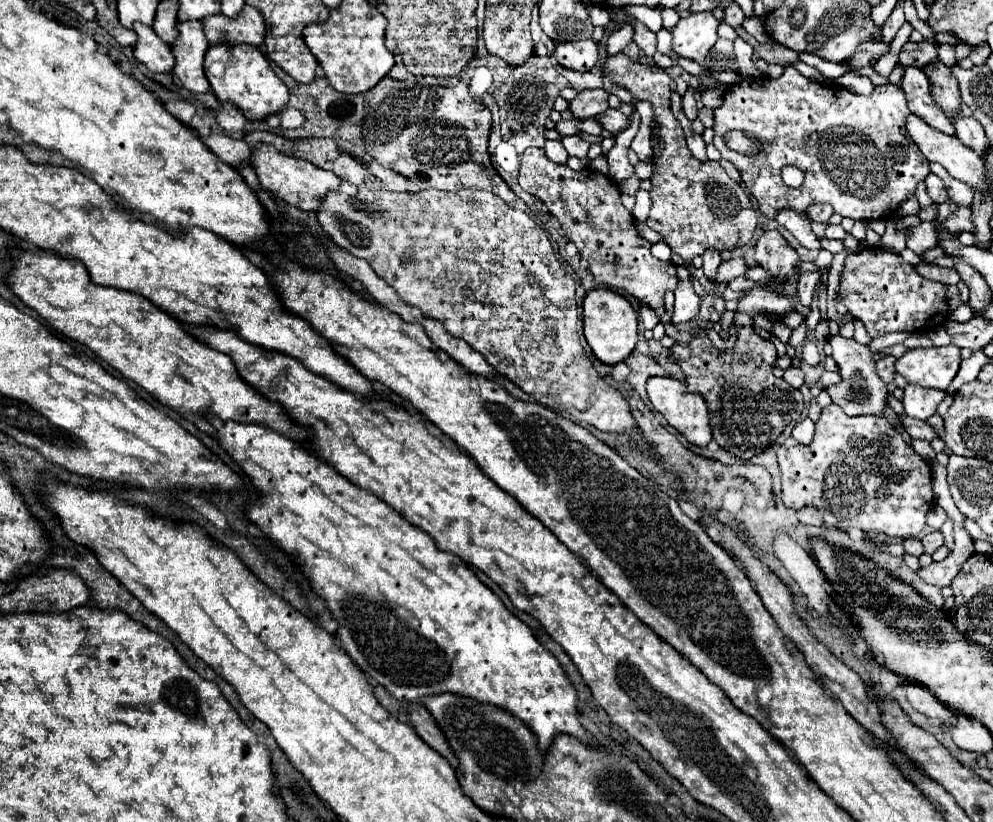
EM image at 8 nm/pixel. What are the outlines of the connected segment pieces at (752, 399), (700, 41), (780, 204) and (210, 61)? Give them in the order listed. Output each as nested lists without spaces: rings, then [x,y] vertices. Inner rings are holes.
[[[750,327],[740,329],[730,349],[716,349],[706,329],[696,329],[690,343],[674,343],[672,355],[686,375],[688,391],[700,393],[706,399],[714,439],[740,459],[750,459],[774,445],[784,427],[798,421],[804,411],[802,393],[772,373],[776,347]]]
[[[710,11],[706,13],[696,13],[686,19],[680,19],[676,27],[672,29],[672,51],[678,57],[704,63],[708,51],[718,39],[718,25],[722,21],[714,19]]]
[[[784,67],[784,73],[778,79],[742,79],[726,89],[722,105],[714,109],[716,135],[712,143],[720,151],[722,159],[734,163],[742,183],[756,197],[758,207],[766,217],[774,217],[780,209],[794,209],[800,213],[812,203],[828,203],[842,217],[850,217],[854,221],[872,221],[892,215],[902,201],[914,195],[916,185],[930,173],[928,159],[906,133],[904,119],[908,115],[910,109],[906,105],[904,91],[898,85],[888,83],[874,87],[872,95],[864,97],[850,93],[840,85],[820,85],[806,79],[794,67]],[[732,129],[742,129],[760,139],[762,151],[756,157],[744,157],[730,151],[722,135]],[[784,165],[796,165],[804,171],[804,183],[800,189],[792,189],[782,181],[780,171]]]
[[[210,45],[204,57],[204,73],[216,97],[234,103],[250,121],[262,121],[270,113],[282,111],[290,97],[288,87],[276,77],[268,59],[252,45]]]

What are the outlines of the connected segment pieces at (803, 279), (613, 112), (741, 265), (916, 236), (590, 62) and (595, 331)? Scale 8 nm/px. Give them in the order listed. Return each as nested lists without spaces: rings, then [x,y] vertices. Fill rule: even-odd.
[[[806,271],[800,275],[798,279],[798,299],[804,307],[810,307],[812,301],[812,293],[814,293],[814,285],[820,281],[820,271]]]
[[[608,109],[608,111],[604,111],[604,115],[596,115],[594,119],[598,119],[602,129],[606,129],[606,131],[620,131],[628,125],[628,119],[618,109]]]
[[[730,259],[730,261],[724,261],[718,269],[718,275],[716,275],[716,283],[728,283],[740,275],[744,275],[748,269],[748,263],[744,259]]]
[[[920,221],[918,225],[910,227],[906,247],[912,249],[916,255],[922,255],[924,251],[936,247],[936,241],[938,241],[938,233],[936,233],[934,225],[928,221]]]
[[[592,39],[568,41],[556,45],[554,57],[558,65],[572,71],[590,71],[598,63],[598,45]]]
[[[608,287],[592,289],[586,293],[582,301],[582,315],[584,315],[584,337],[594,355],[602,363],[616,365],[634,351],[638,341],[638,317],[632,303],[626,297]]]

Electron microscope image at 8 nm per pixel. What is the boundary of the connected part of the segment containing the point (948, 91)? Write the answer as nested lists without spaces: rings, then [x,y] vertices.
[[[934,59],[932,63],[924,65],[922,71],[926,73],[932,87],[932,97],[942,107],[942,111],[948,117],[960,113],[960,89],[952,69],[948,69],[940,59]]]

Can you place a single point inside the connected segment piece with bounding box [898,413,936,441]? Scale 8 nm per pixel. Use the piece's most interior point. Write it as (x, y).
(918, 429)

